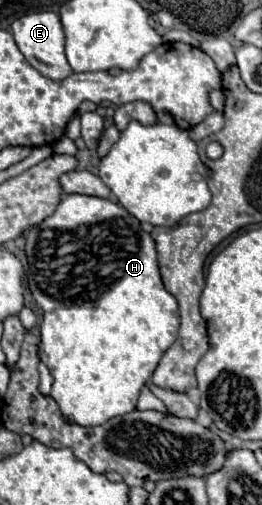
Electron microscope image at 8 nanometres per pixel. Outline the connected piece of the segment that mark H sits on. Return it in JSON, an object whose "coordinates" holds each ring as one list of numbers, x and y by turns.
{"coordinates":[[65,195,51,217,47,217,39,227,33,227,33,229,27,231,25,253,27,253,27,259,29,259,29,289,31,289,37,305,43,309,39,359,49,367,49,371,51,371,51,375,55,379,50,395,57,401,63,417,67,421,77,423,77,425,93,427,93,425,105,423,107,419,111,419,115,415,131,413,135,409,135,405,137,405,137,397,139,397,141,387,153,375,161,355,171,347,171,343,177,337,177,329,179,329,177,299,163,285,163,279,161,279,161,273,159,273,159,265,157,265,155,241,151,239,149,233,145,233,141,229,139,221,125,207,121,207,119,203,113,203,109,199,91,197,91,195]]}

